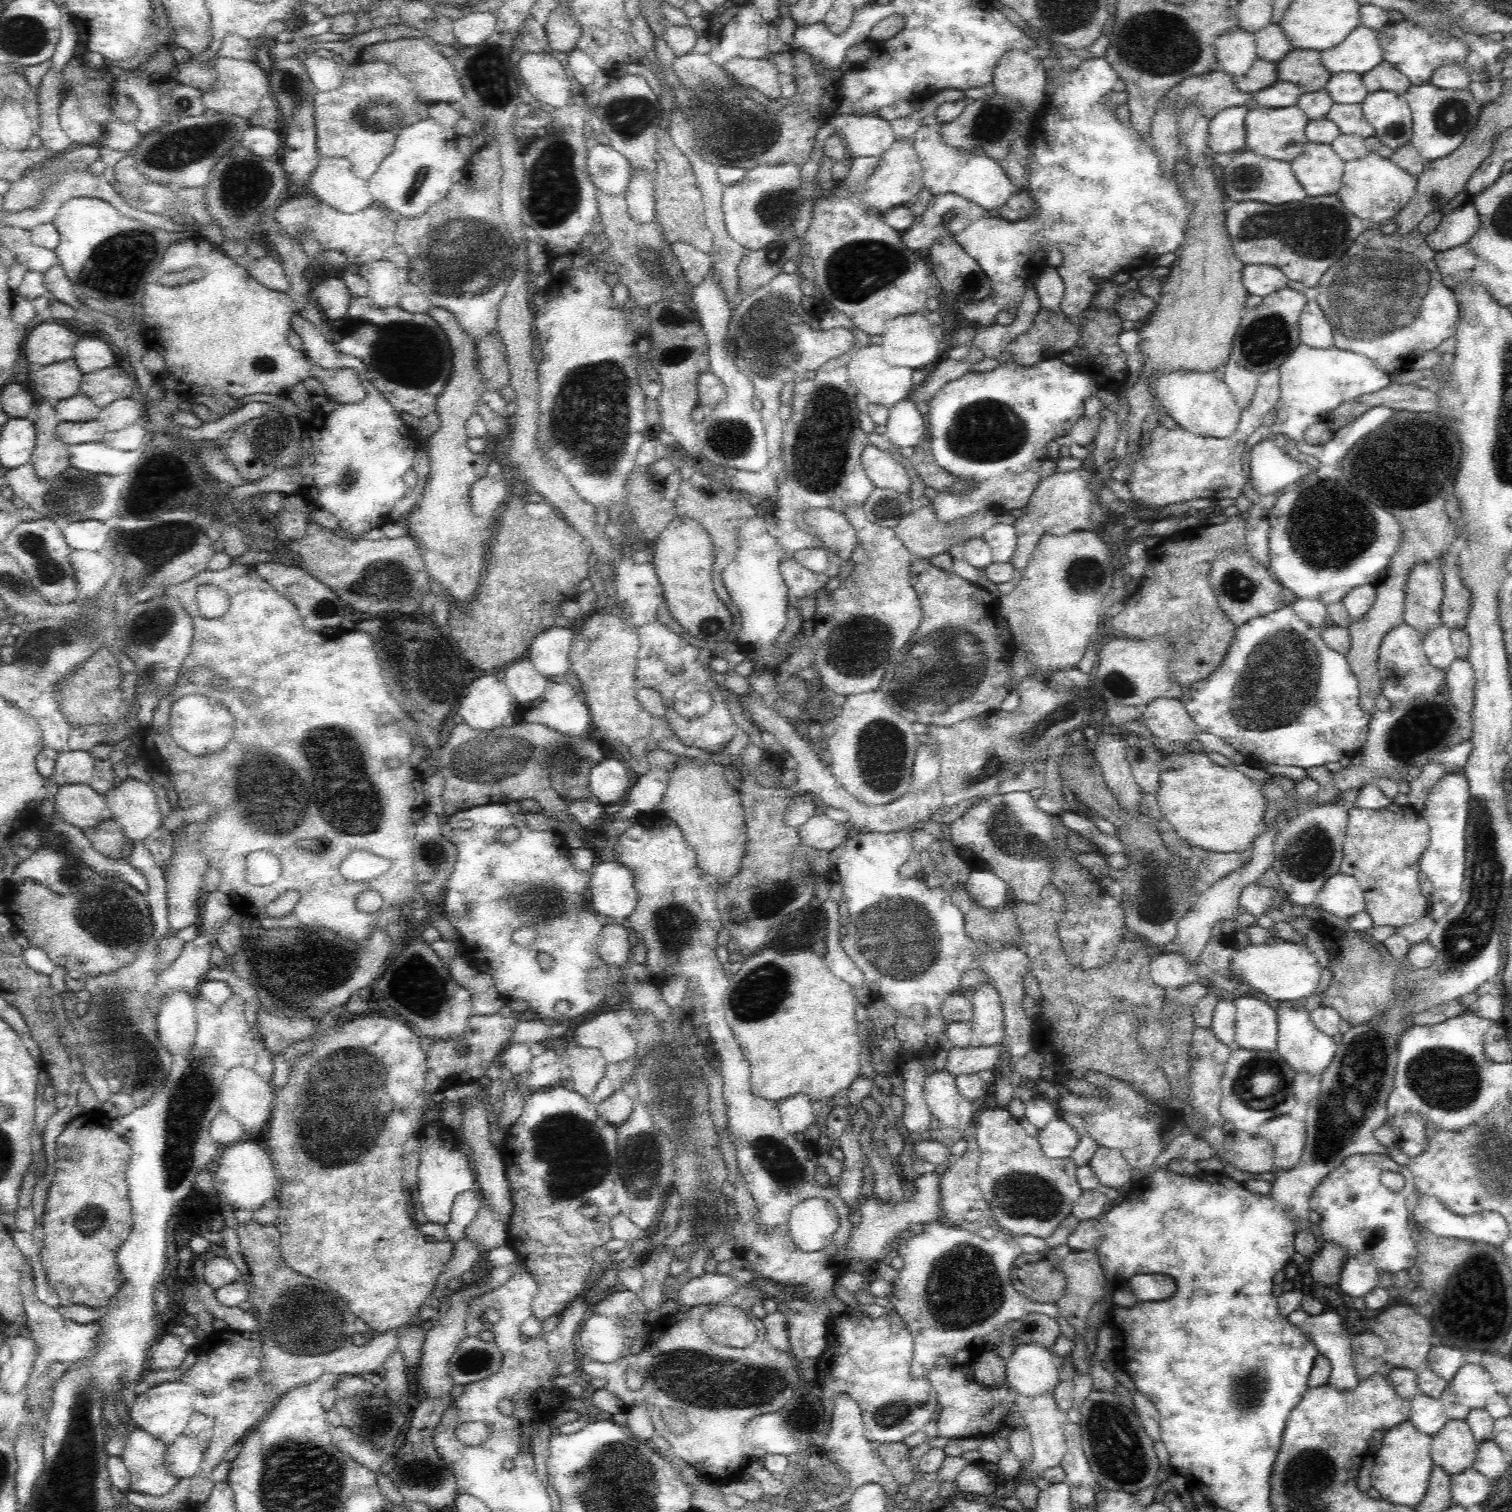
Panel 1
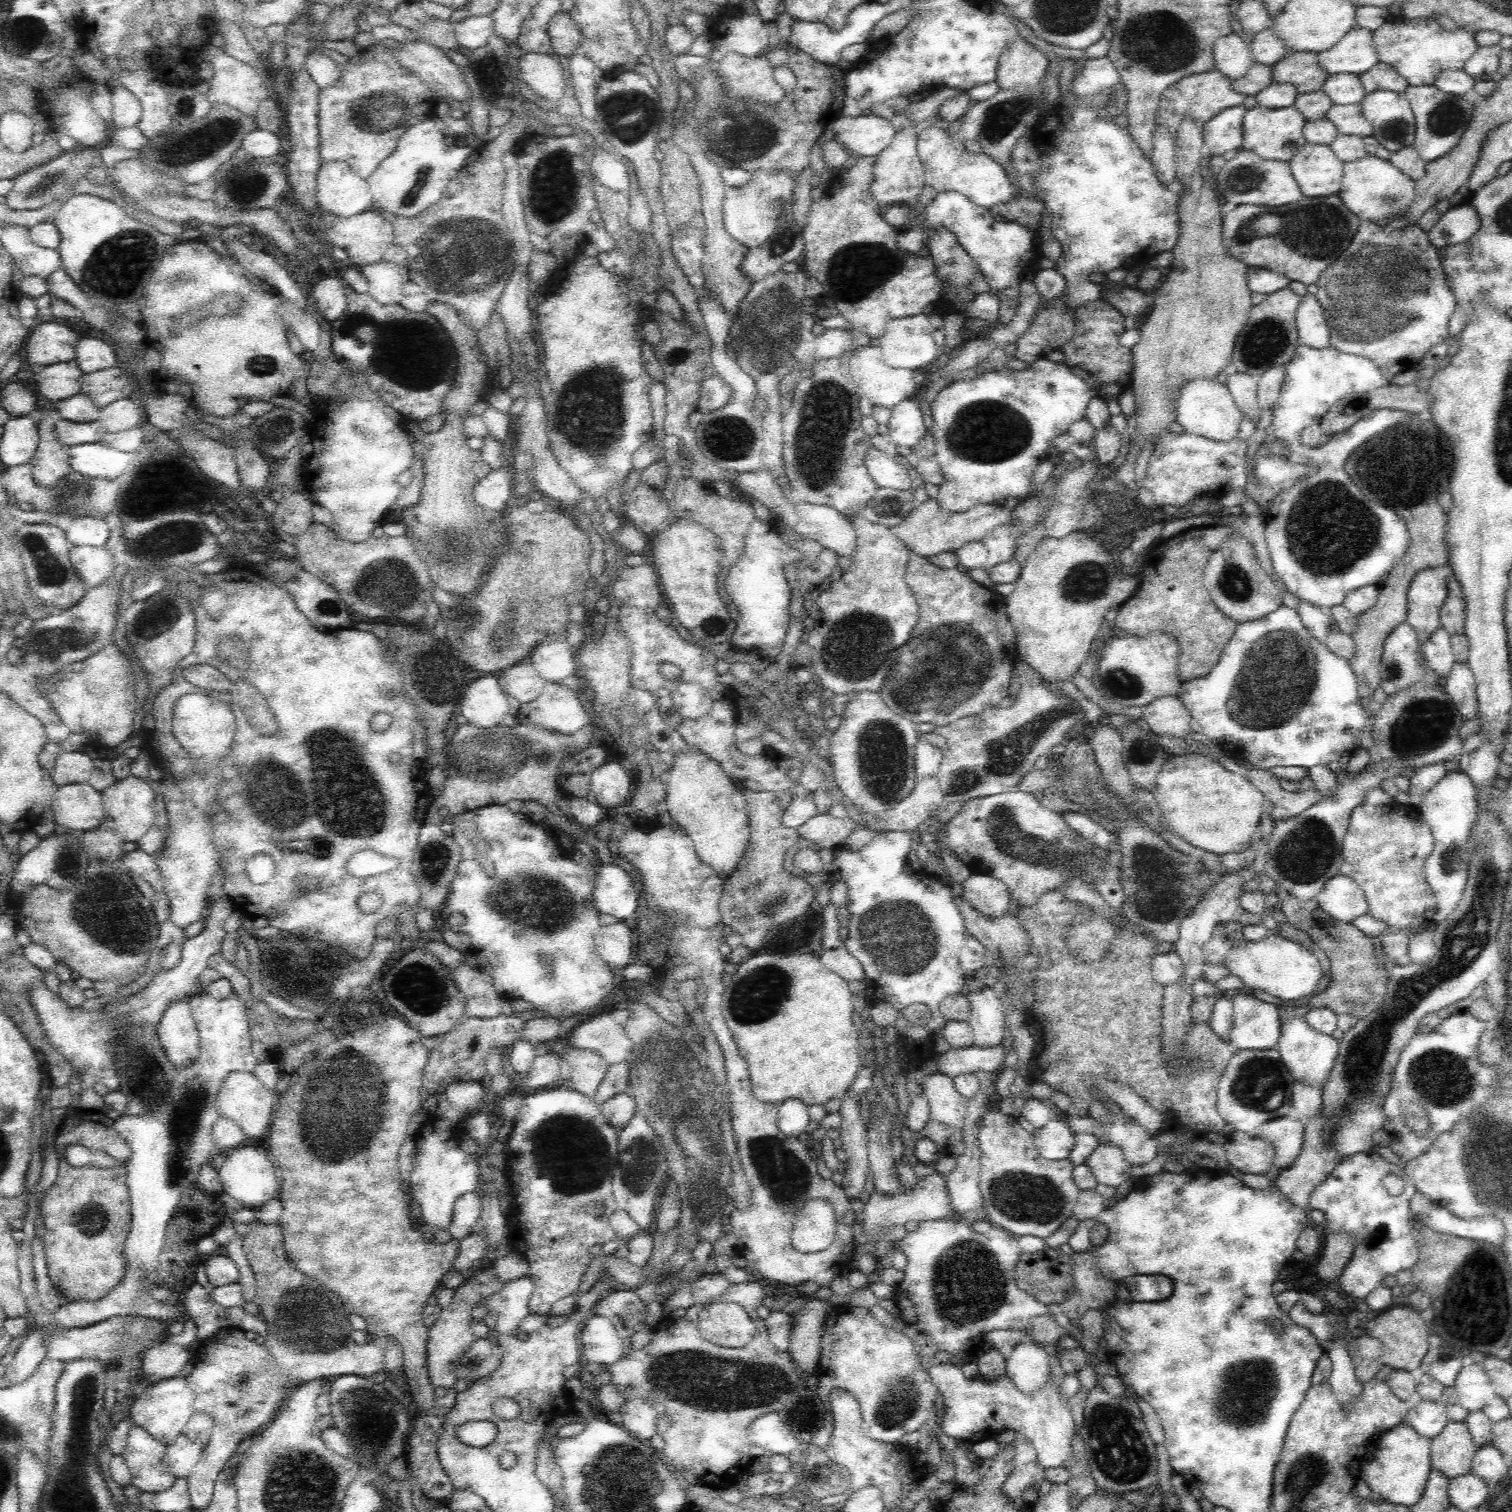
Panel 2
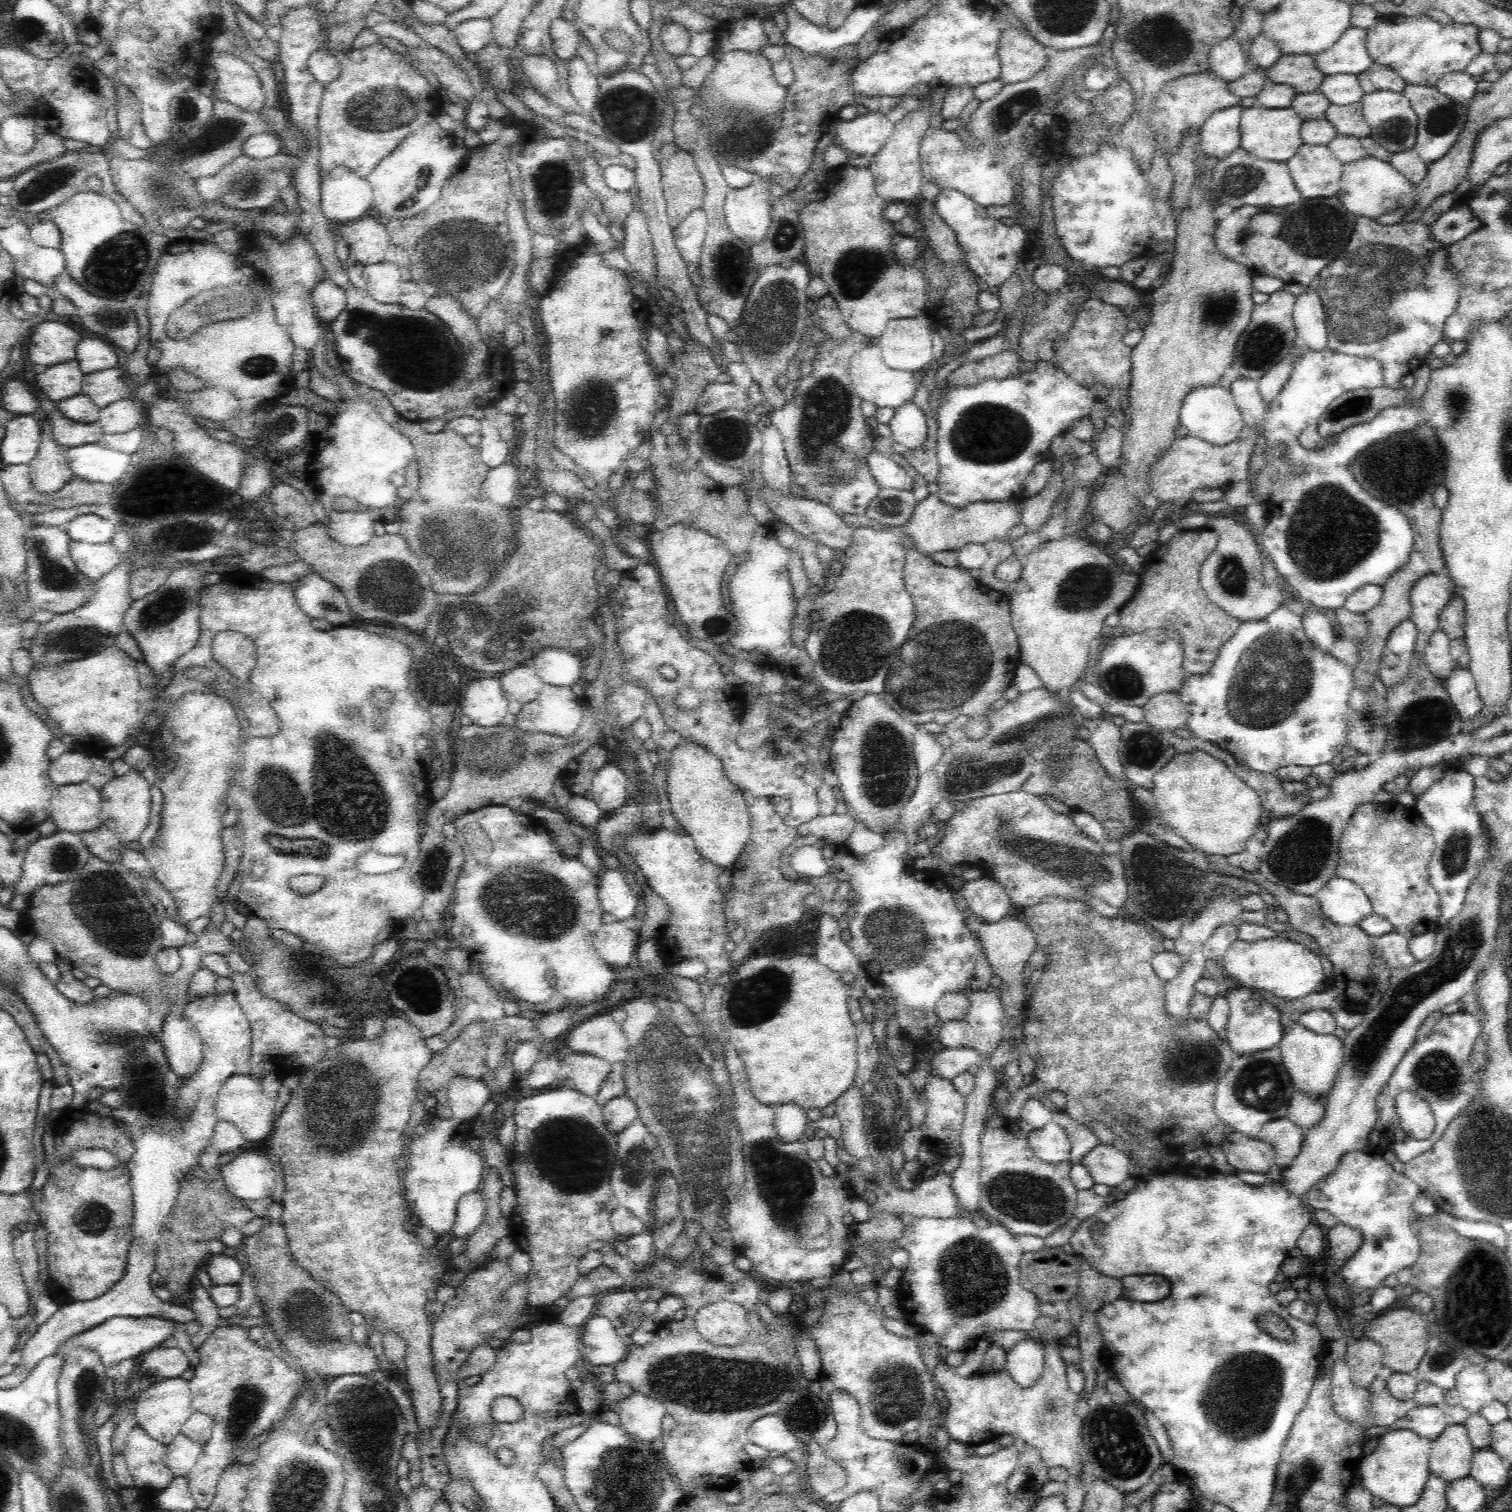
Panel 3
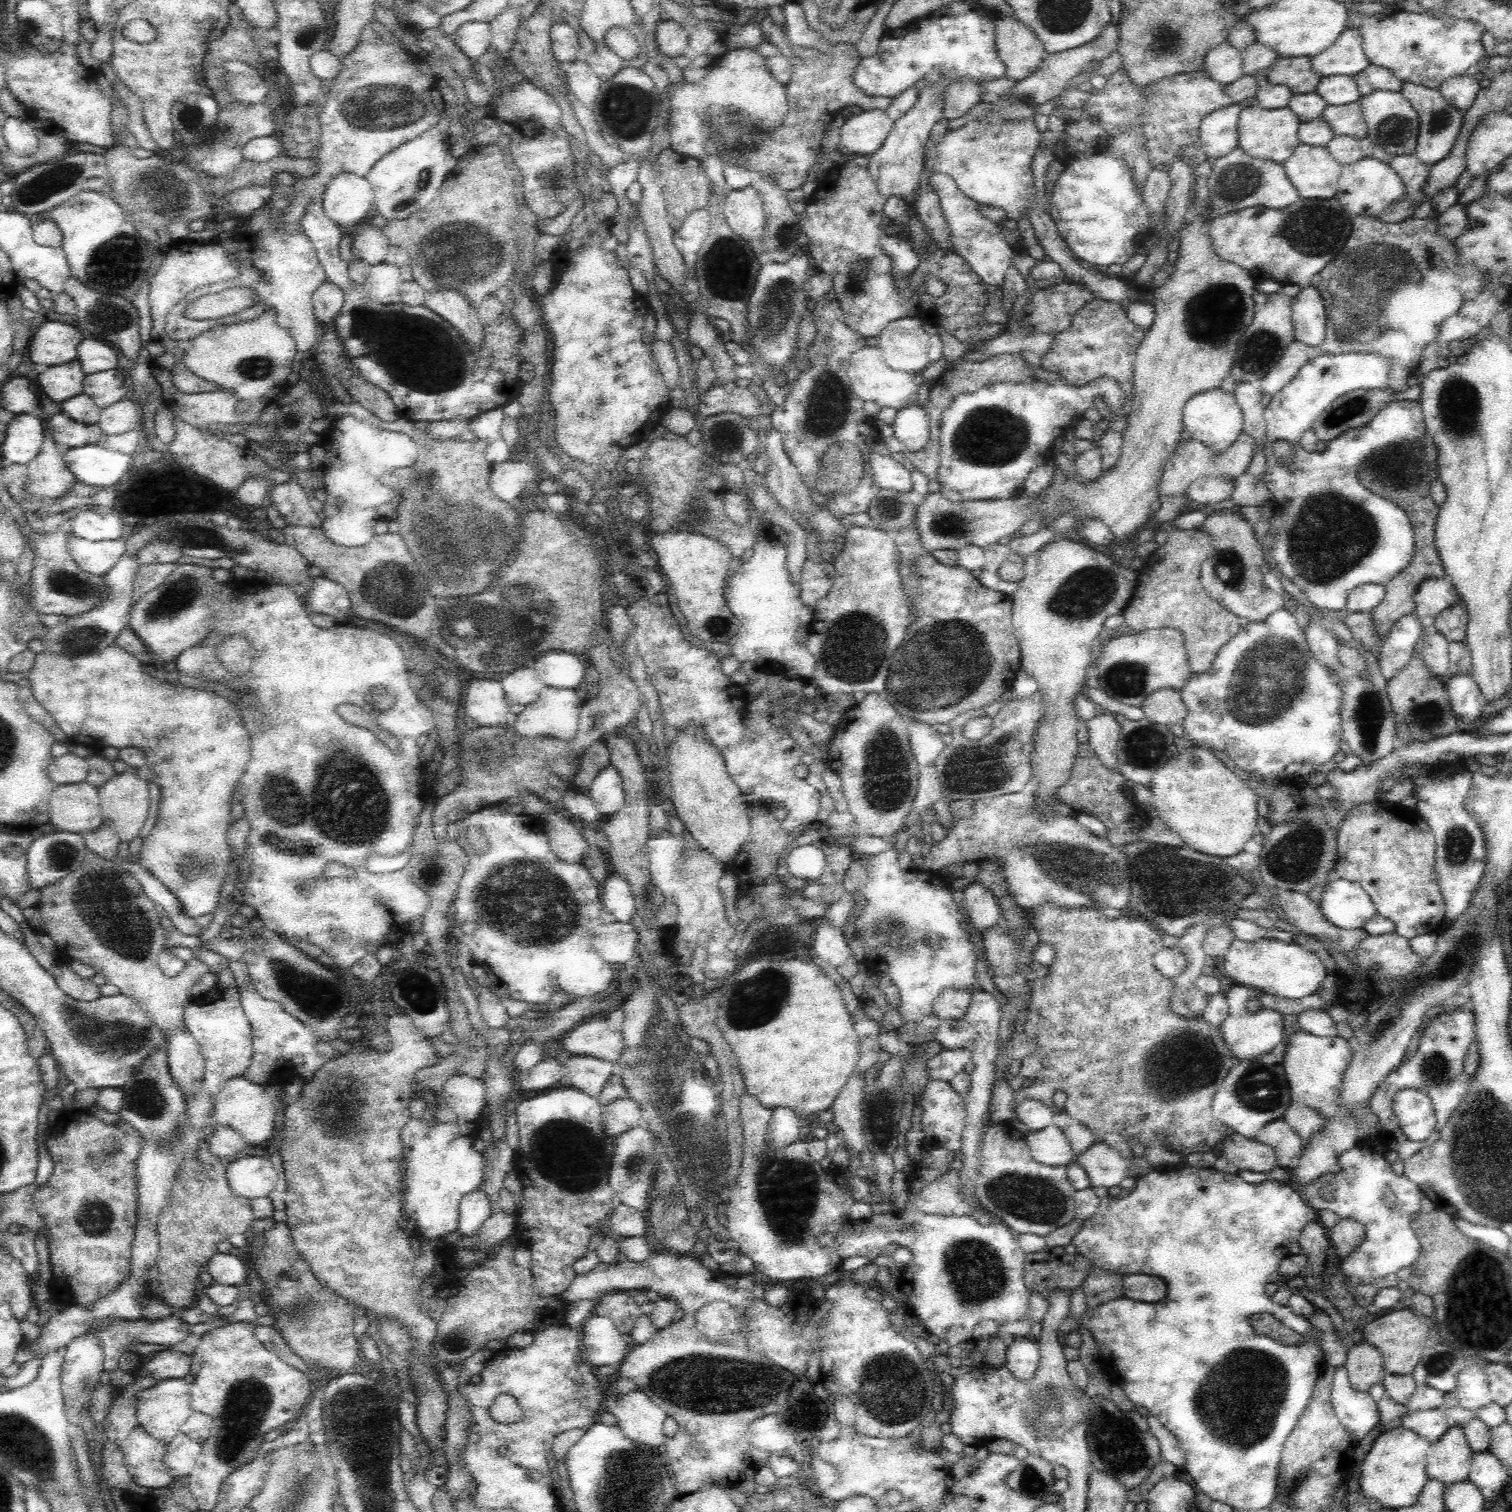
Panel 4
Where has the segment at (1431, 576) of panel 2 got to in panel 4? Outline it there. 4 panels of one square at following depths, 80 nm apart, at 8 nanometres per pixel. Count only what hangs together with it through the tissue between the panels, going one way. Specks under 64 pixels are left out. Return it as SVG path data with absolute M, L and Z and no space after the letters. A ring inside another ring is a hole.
M1428 578L1414 594L1414 612L1425 627L1425 634L1434 630L1435 618L1461 600L1456 587L1446 578Z

